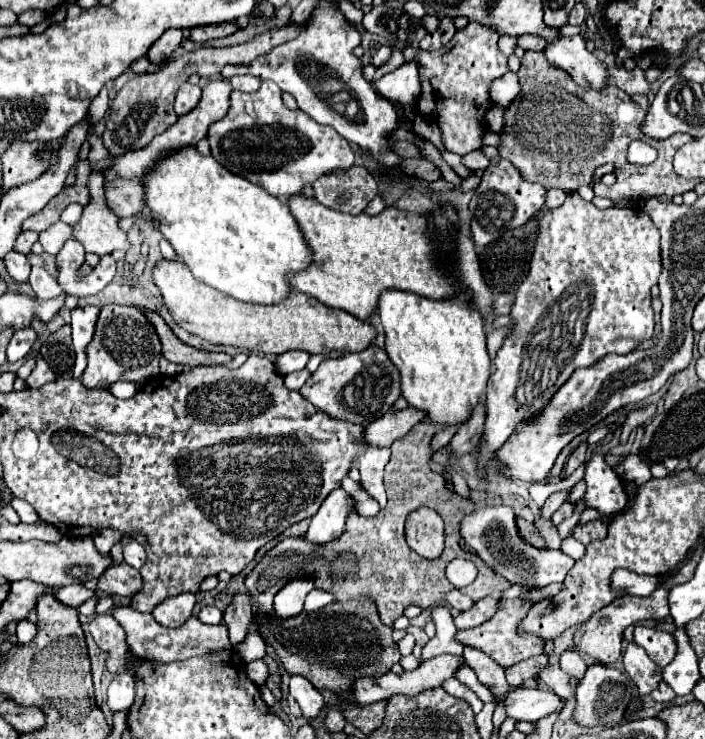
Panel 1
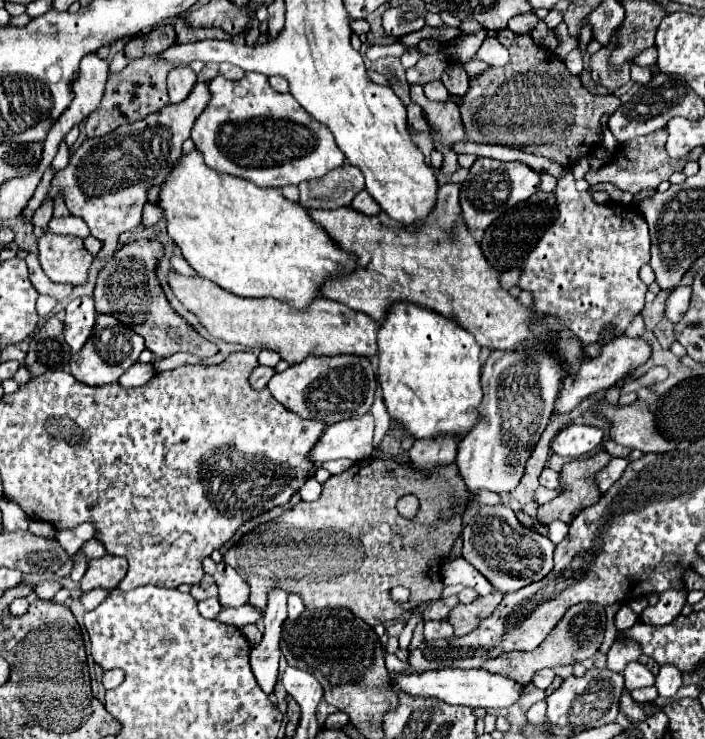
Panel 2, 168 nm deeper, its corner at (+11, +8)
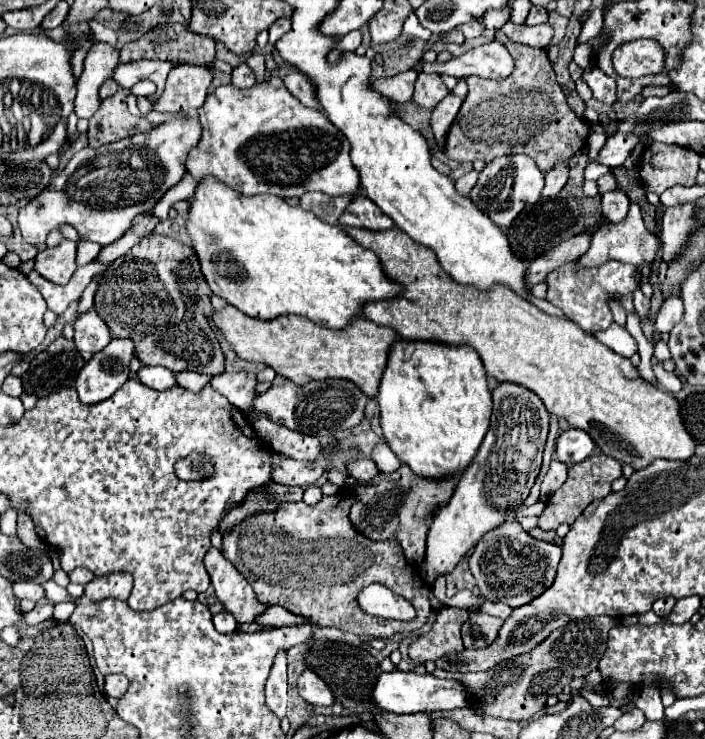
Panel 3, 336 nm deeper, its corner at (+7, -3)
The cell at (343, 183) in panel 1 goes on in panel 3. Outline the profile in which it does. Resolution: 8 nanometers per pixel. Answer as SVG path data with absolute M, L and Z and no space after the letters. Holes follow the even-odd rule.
M308 193L308 195L300 197L300 207L306 211L312 211L322 221L334 225L350 201L352 201L352 195L330 197L324 193Z

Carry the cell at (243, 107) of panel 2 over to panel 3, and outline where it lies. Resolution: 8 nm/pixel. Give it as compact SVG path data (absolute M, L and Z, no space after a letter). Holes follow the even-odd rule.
M270 77L250 89L238 89L232 85L218 87L206 97L206 103L198 111L202 137L186 161L186 169L196 183L206 177L216 177L242 195L272 193L282 199L300 197L306 191L322 191L332 197L356 195L360 189L360 175L350 161L350 143L344 139L344 133L340 133L322 111L304 107L294 95L290 95L280 77Z

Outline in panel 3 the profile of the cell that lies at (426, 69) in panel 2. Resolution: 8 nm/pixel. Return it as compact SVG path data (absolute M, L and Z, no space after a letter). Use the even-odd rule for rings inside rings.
M420 73L416 79L412 101L420 109L434 109L446 95L448 95L448 89L436 73Z

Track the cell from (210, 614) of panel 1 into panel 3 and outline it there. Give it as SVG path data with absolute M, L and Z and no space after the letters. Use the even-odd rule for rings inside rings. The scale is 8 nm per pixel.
M220 611L218 615L214 615L214 627L218 633L234 633L238 623L228 611Z

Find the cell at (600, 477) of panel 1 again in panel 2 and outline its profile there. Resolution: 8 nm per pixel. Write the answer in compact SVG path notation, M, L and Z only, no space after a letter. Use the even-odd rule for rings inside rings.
M570 424L564 428L552 442L552 450L556 454L568 456L568 458L580 458L588 452L592 452L602 442L602 430L594 426L580 426Z

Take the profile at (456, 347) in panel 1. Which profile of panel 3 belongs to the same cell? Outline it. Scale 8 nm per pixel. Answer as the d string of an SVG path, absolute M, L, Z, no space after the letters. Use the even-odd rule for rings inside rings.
M398 341L390 351L380 391L380 427L396 457L424 479L458 477L474 459L492 413L486 371L472 347Z

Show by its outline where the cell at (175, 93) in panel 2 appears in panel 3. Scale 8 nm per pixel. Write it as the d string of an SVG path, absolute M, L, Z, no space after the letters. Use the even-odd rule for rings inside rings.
M180 63L168 73L166 89L156 101L156 111L184 111L194 113L204 105L208 87L212 83L212 69L206 65Z

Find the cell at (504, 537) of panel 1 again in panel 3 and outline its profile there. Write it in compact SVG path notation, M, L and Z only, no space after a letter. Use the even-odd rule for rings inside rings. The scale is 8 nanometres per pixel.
M508 521L488 531L478 541L470 559L470 571L480 587L480 593L488 601L502 601L516 609L542 595L554 583L560 555L562 549L558 545L538 541L530 537L520 523Z

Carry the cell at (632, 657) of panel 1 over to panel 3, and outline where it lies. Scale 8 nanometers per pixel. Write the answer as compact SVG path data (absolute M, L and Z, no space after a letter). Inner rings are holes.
M640 687L634 691L634 705L644 713L646 721L658 721L664 717L664 705L660 701L660 689Z

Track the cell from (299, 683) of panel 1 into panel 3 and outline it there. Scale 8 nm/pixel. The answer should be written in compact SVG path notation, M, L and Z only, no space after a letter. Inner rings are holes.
M306 669L298 677L298 689L306 703L312 703L312 705L332 705L334 703L332 689L310 669Z

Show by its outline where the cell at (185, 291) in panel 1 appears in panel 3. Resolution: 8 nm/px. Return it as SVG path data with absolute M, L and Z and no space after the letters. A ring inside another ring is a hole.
M226 305L222 311L214 311L212 319L240 359L264 363L272 367L276 375L282 375L298 385L318 379L348 379L370 399L378 393L388 353L398 341L394 329L376 325L366 317L356 317L346 329L328 329L300 315L282 315L272 321L260 321L242 315L232 305Z

